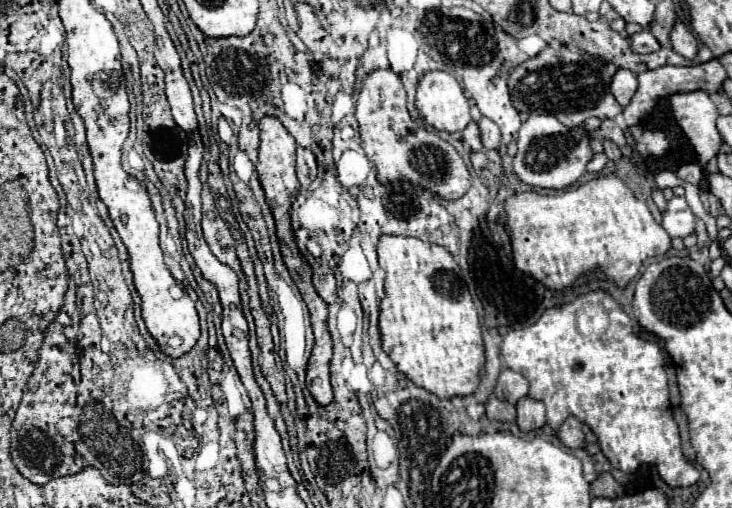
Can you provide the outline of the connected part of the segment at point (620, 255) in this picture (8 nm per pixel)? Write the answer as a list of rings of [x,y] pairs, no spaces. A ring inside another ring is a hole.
[[[615,173],[555,195],[515,193],[505,199],[505,213],[515,267],[553,291],[563,291],[581,275],[593,271],[603,271],[611,283],[625,289],[647,257],[665,255],[671,249],[671,237],[663,225],[653,219],[645,201],[635,197],[633,189]]]

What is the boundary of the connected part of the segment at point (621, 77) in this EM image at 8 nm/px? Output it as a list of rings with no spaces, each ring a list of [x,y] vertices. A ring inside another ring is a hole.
[[[619,69],[611,81],[611,93],[617,99],[617,103],[621,107],[627,107],[635,91],[637,91],[637,77],[627,69]]]

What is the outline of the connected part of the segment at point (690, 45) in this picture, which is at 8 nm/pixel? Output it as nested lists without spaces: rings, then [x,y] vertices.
[[[679,19],[675,21],[669,37],[671,37],[673,49],[675,49],[679,55],[683,55],[683,57],[687,57],[687,59],[695,57],[695,53],[697,53],[697,39],[693,37],[693,33],[691,33]]]

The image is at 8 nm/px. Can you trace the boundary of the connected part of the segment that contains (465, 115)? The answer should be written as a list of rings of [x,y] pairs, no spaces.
[[[427,71],[419,77],[417,93],[415,93],[415,107],[417,107],[419,115],[423,117],[423,121],[427,125],[435,127],[437,131],[457,133],[457,131],[463,131],[473,121],[469,115],[469,101],[463,95],[461,85],[447,71]]]

